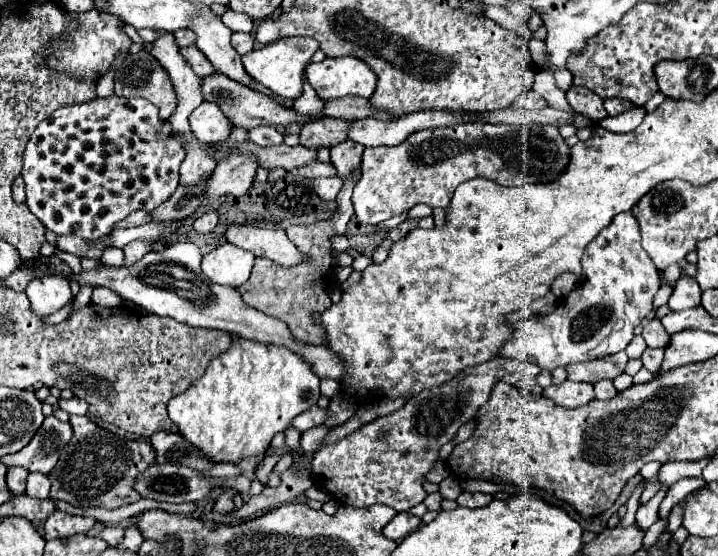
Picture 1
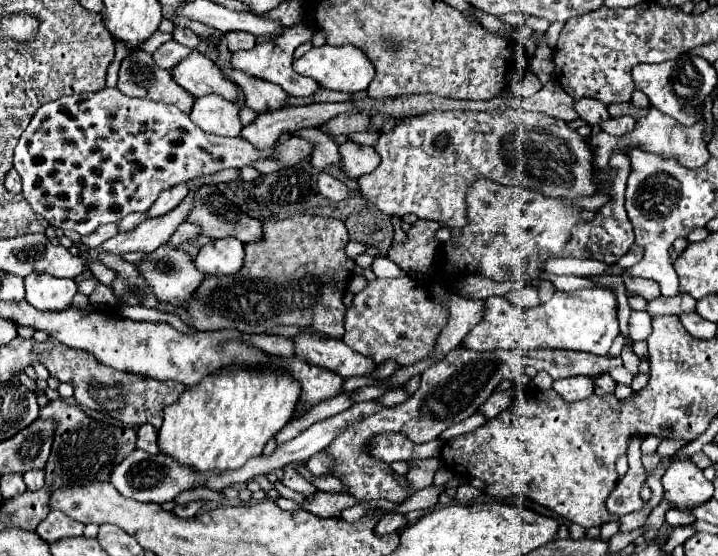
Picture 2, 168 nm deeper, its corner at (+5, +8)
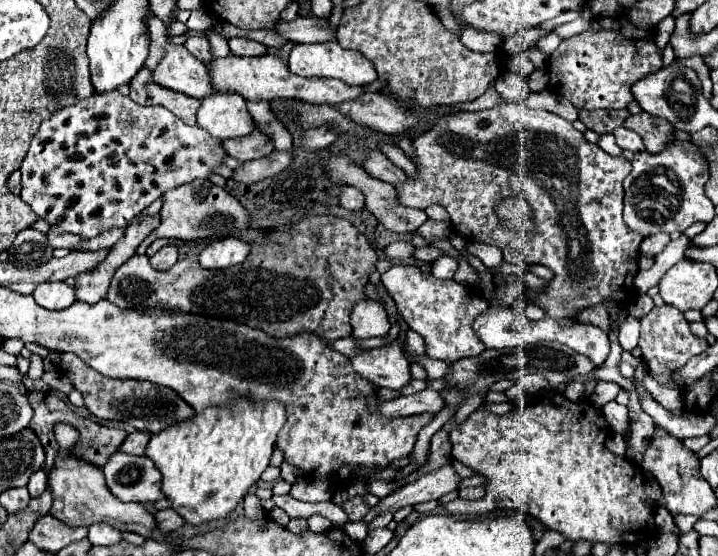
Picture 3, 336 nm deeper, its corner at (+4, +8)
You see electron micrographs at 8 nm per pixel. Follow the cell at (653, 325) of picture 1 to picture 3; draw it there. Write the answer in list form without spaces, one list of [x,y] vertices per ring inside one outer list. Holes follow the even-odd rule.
[[[628,316],[620,326],[620,344],[624,350],[632,350],[638,346],[638,340],[640,340],[640,320]]]

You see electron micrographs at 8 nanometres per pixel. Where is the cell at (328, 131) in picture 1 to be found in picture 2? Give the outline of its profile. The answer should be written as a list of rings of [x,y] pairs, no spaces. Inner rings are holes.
[[[291,136],[287,142],[275,146],[275,160],[283,168],[291,168],[297,162],[301,162],[301,158],[307,158],[311,154],[311,150],[313,150],[313,146],[307,140]]]

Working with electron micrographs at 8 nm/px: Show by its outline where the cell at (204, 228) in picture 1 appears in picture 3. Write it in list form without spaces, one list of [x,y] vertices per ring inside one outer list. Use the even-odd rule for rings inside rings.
[[[168,244],[164,248],[160,248],[152,258],[150,258],[150,264],[154,270],[168,270],[176,264],[178,260],[178,246],[176,244]]]

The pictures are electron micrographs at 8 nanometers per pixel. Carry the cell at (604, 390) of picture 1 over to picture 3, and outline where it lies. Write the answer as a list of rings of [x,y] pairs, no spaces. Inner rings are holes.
[[[598,382],[594,394],[590,396],[590,402],[594,406],[604,406],[606,402],[614,400],[618,392],[620,392],[620,386],[618,384],[614,384],[614,382]]]

